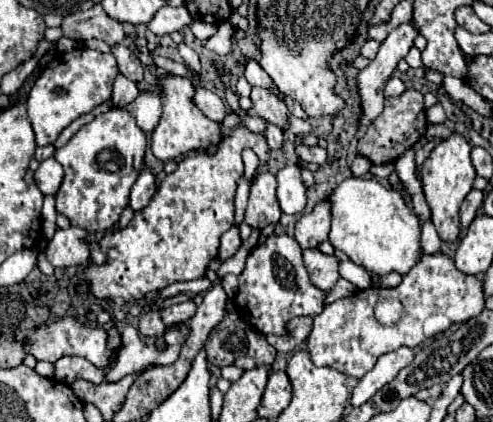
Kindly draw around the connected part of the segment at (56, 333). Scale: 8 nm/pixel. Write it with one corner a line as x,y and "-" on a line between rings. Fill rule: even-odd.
63,317
51,325
43,325
23,341
29,345
29,353
35,355
37,361
57,361
63,355
81,355
97,367
107,367
107,369
111,367
109,363
111,351
107,349
107,331
103,327
81,325
75,317

